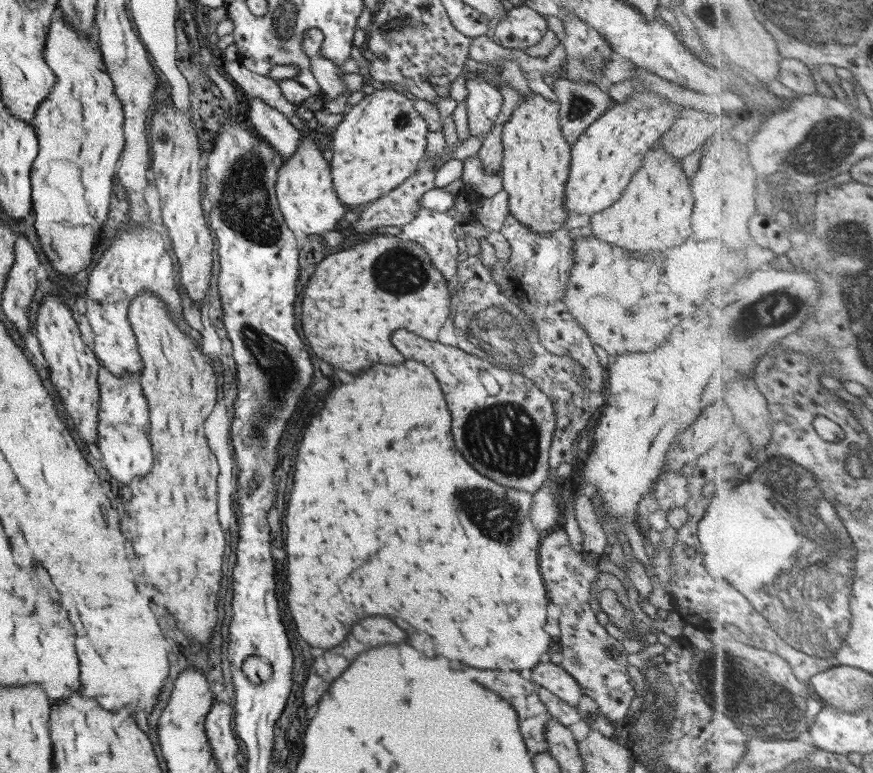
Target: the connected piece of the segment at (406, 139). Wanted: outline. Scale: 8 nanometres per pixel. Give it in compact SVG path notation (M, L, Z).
M392 89L376 90L348 109L341 123L331 134L333 156L329 165L332 184L341 204L346 204L352 209L355 205L378 200L410 178L417 171L420 160L427 154L428 131L430 130L427 122L414 109L414 102Z

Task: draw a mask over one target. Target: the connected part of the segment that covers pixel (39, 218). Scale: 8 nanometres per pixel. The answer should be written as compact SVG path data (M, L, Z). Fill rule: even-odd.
M58 7L56 13L53 15L53 21L50 25L50 30L48 33L48 38L45 44L44 49L44 58L49 66L49 69L52 70L53 74L56 75L56 83L52 87L52 91L49 93L48 97L40 103L38 109L36 109L34 118L31 120L31 125L34 127L34 132L36 137L38 137L38 154L34 159L34 162L31 166L30 178L31 178L31 210L34 212L34 228L36 228L36 234L38 234L38 242L42 246L44 254L48 257L52 268L70 278L74 276L80 270L88 268L90 262L92 262L92 253L94 247L97 244L103 244L104 239L100 236L102 234L102 224L108 219L108 212L110 210L110 198L112 198L112 178L114 178L116 167L118 166L121 152L125 146L125 136L124 136L124 111L121 104L121 101L116 97L114 91L114 83L106 71L106 65L102 60L102 53L100 52L97 33L91 32L88 34L90 37L84 37L82 34L79 34L77 30L74 30L69 22L65 20L65 16L61 9Z

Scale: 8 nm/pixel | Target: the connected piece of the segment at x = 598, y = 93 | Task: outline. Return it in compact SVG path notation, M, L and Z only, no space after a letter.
M558 80L551 89L561 107L559 123L562 136L570 146L574 146L586 128L615 103L609 97L608 88L588 82Z

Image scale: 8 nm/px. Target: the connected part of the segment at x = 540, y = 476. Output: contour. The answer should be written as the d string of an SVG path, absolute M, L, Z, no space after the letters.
M396 330L392 344L405 360L422 362L438 379L452 414L456 448L466 462L502 486L536 492L549 474L549 450L556 428L555 408L548 396L520 374L500 370L459 347L418 338L408 330Z

